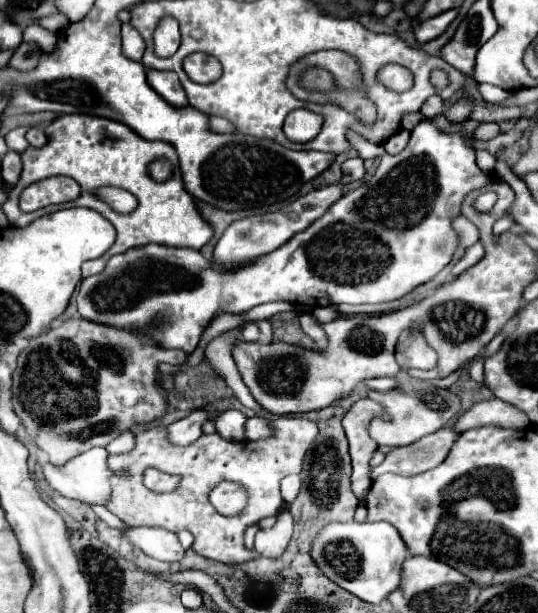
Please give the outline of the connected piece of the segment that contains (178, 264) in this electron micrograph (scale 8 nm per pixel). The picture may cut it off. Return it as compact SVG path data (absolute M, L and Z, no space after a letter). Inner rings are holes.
M424 118L420 124L416 124L416 128L412 130L410 134L410 142L408 146L396 154L396 156L390 156L390 154L384 154L382 160L380 160L380 166L376 170L376 174L366 182L362 184L360 188L344 194L336 204L332 204L332 208L328 208L328 212L316 220L312 226L308 226L304 232L296 234L292 240L288 240L288 244L280 246L276 252L260 258L260 260L254 260L250 264L246 264L244 268L236 270L236 272L222 272L214 262L208 262L202 258L202 254L198 250L192 250L192 248L168 248L168 246L158 246L158 244L148 244L148 246L138 246L138 248L132 248L132 250L126 250L122 254L116 254L108 260L104 272L96 274L96 276L90 276L90 278L84 278L82 284L80 284L80 290L78 290L78 312L82 318L88 318L88 320L94 320L94 322L104 322L104 324L112 324L112 326L118 326L118 328L134 328L134 330L140 330L142 334L150 334L158 344L162 344L164 348L180 348L184 350L186 354L190 354L204 328L208 326L208 322L212 320L212 316L216 314L216 310L224 310L224 312L234 312L234 314L240 314L240 312L248 312L250 308L258 306L258 304L264 304L264 302L276 302L276 300L286 300L290 304L306 304L306 306L332 306L332 304L376 304L376 302L390 302L390 300L398 300L402 298L404 294L412 292L416 286L432 280L452 258L454 250L456 250L456 236L450 228L450 222L452 218L456 218L462 210L462 202L464 198L472 192L472 190L478 190L488 184L495 181L492 175L486 174L476 166L476 154L474 154L474 148L470 148L466 144L466 140L460 136L460 134L446 134L446 132L440 132L440 128L434 124L434 120L430 118ZM386 246L390 250L390 264L386 264ZM152 318L160 318L162 324L156 326L154 330L148 330L148 322Z

